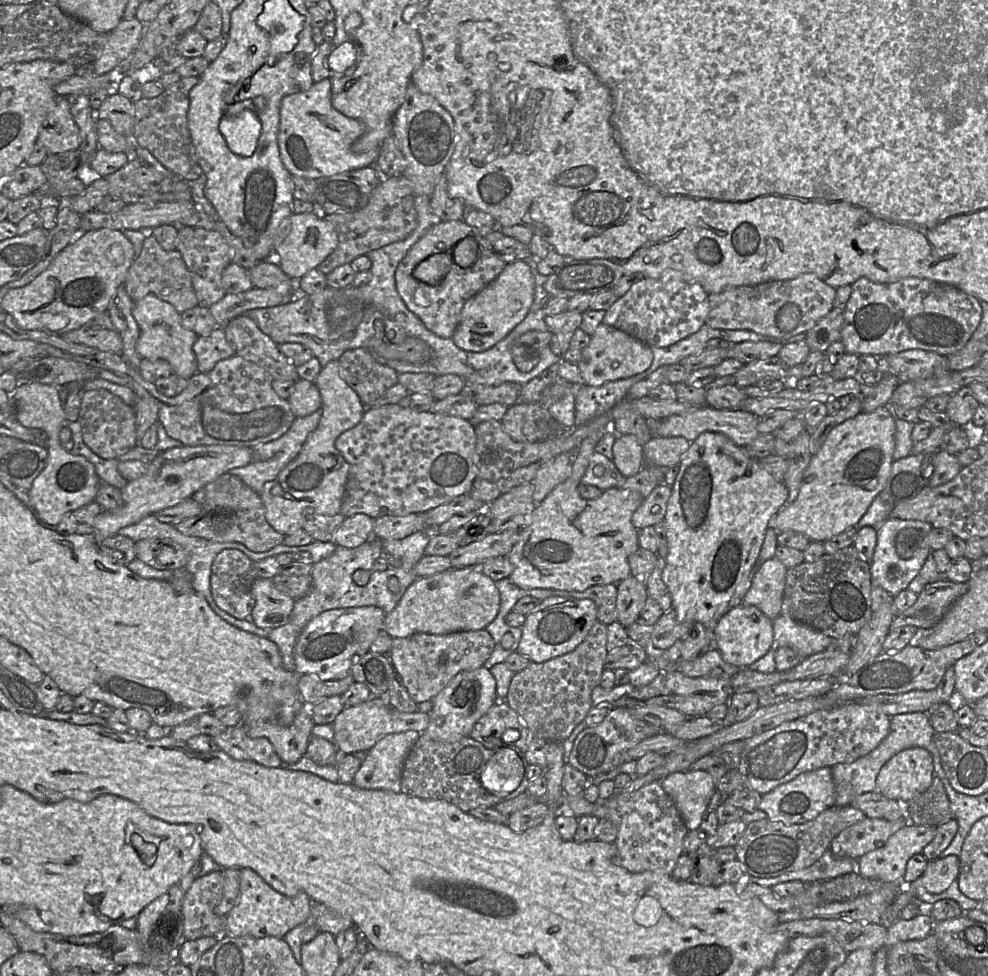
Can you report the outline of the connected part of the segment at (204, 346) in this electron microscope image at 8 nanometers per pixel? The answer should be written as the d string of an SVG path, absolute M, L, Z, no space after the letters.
M216 327L207 336L200 336L193 346L197 359L197 372L211 371L215 365L236 354L234 347L227 340L224 327Z

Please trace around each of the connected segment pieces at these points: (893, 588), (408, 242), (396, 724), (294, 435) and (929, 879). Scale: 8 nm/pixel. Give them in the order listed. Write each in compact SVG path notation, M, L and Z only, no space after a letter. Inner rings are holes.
M889 517L883 524L876 529L877 543L870 565L871 589L872 585L877 585L886 590L893 597L897 596L902 590L908 588L910 582L919 574L920 569L927 557L933 552L927 547L921 547L911 558L902 559L896 552L896 536L903 529L916 529L924 534L931 531L932 525L919 520L901 520Z
M424 195L415 196L417 212L417 227L402 241L393 242L375 249L366 255L371 260L371 280L362 286L350 285L345 288L324 289L313 294L299 293L290 302L267 308L250 310L247 315L255 321L260 330L278 345L283 343L300 343L311 349L322 367L328 362L338 360L347 350L366 348L380 364L393 368L399 374L430 373L437 376L456 374L465 384L479 384L485 386L499 386L505 382L524 385L543 371L562 361L561 356L555 355L547 346L543 349L537 365L529 372L517 369L511 355L513 342L528 331L548 331L545 323L545 307L550 300L550 294L544 285L547 276L538 272L537 261L532 257L535 269L534 300L526 317L504 339L490 349L483 352L471 352L460 349L452 338L441 338L428 330L423 322L412 313L400 297L395 281L395 272L399 262L407 251L414 245L436 222L430 207L430 198ZM344 297L356 297L364 303L364 308L338 324L331 324L327 318L327 311L344 301Z
M375 696L353 706L345 707L336 717L333 724L334 741L342 754L354 754L357 751L368 751L381 738L391 733L414 730L422 733L429 725L430 714L426 712L401 712L390 706L386 696Z
M319 408L308 416L301 418L296 417L288 431L280 438L253 447L253 459L248 465L231 469L228 473L240 478L248 487L260 495L264 484L274 480L278 474L297 457L308 435L318 427L321 416L322 409Z
M950 855L944 858L938 858L936 860L928 862L928 865L922 874L916 881L909 884L910 891L913 891L915 896L915 889L919 886L924 887L928 892L932 894L940 894L947 890L953 881L957 880L959 875L959 857Z

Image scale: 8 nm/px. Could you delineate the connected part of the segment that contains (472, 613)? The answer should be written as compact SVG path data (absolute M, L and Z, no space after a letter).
M478 567L451 568L431 576L417 578L389 613L383 630L392 638L406 638L415 633L444 635L482 630L497 616L500 595L495 582Z

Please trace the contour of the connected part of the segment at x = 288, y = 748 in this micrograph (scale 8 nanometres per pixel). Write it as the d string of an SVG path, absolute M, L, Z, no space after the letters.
M304 703L288 726L272 722L247 724L244 719L239 726L242 726L250 737L267 738L283 762L294 763L305 755L313 724L309 705Z

